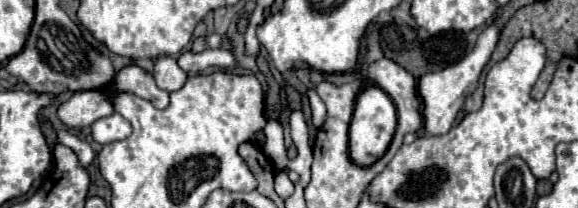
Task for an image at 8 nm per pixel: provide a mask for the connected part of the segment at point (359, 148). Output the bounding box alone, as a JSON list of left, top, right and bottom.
[349,86,397,166]

